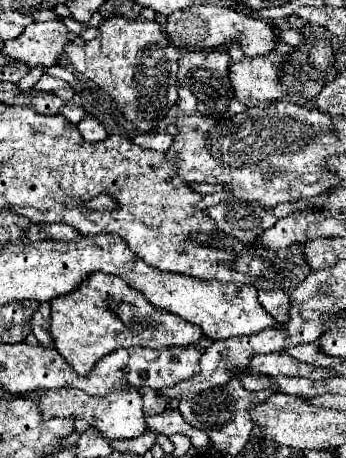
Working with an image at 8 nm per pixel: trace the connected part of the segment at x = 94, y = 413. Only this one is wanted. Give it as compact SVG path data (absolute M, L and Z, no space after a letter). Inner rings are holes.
M64 387L64 389L38 389L38 391L28 391L24 393L30 399L38 399L40 415L42 419L50 417L76 417L88 421L90 427L98 429L104 439L114 441L114 439L134 439L140 437L146 431L144 423L144 413L142 413L142 397L134 387L124 387L118 389L116 393L110 393L106 397L90 397L84 391Z

